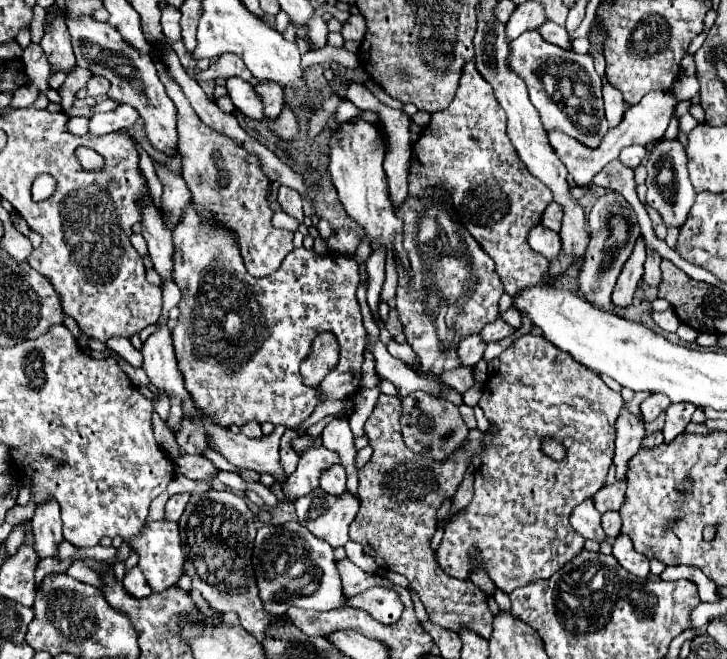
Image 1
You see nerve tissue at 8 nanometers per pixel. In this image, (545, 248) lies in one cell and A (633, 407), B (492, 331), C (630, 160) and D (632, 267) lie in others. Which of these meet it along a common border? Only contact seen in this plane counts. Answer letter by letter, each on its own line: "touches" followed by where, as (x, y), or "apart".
A: apart
B: apart
C: apart
D: apart

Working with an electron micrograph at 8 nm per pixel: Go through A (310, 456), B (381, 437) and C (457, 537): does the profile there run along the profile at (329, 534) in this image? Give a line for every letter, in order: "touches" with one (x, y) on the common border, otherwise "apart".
A: touches (305, 494)
B: touches (354, 518)
C: apart

